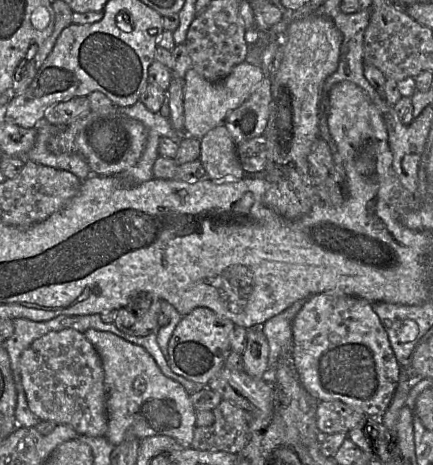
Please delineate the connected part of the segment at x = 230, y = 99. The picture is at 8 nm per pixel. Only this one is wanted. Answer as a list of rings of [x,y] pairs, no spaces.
[[[247,61],[236,65],[231,73],[218,82],[209,82],[190,68],[184,77],[184,132],[201,139],[210,130],[223,124],[227,115],[240,106],[264,79],[264,71]]]

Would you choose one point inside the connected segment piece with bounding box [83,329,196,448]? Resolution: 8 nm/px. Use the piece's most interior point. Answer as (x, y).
(141, 402)

